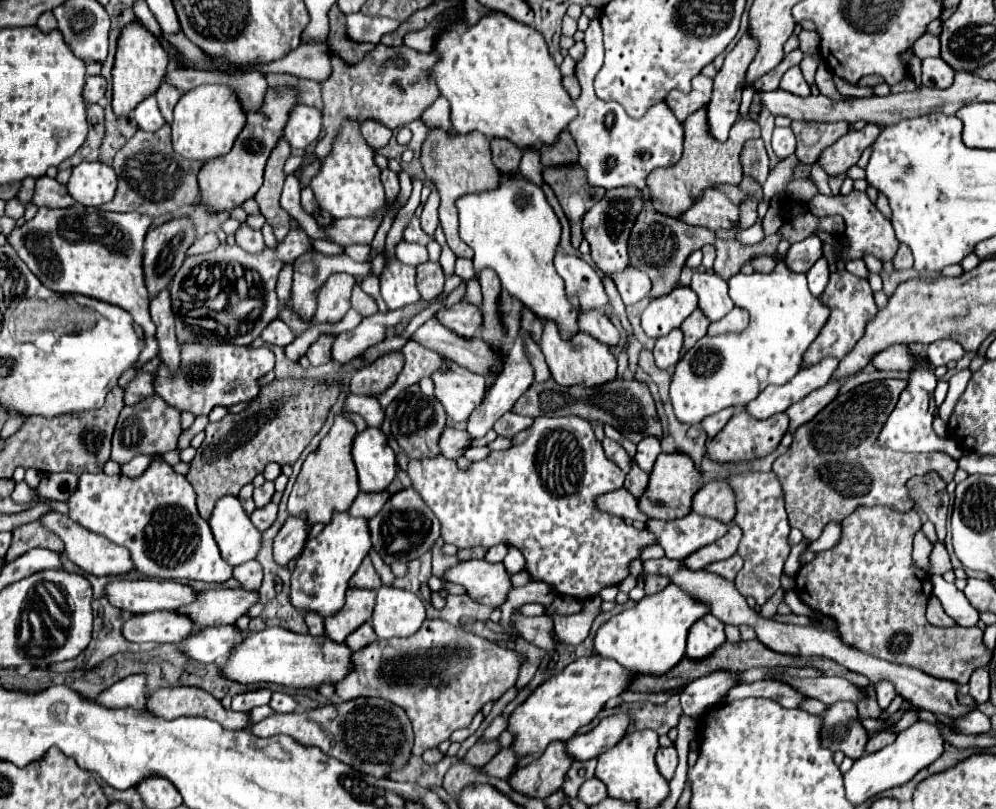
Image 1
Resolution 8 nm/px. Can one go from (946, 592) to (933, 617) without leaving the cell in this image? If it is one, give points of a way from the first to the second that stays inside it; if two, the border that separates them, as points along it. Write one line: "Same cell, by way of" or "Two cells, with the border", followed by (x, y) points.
Two cells, with the border (933, 594), (938, 597), (946, 615), (951, 617), (957, 623), (957, 626)

